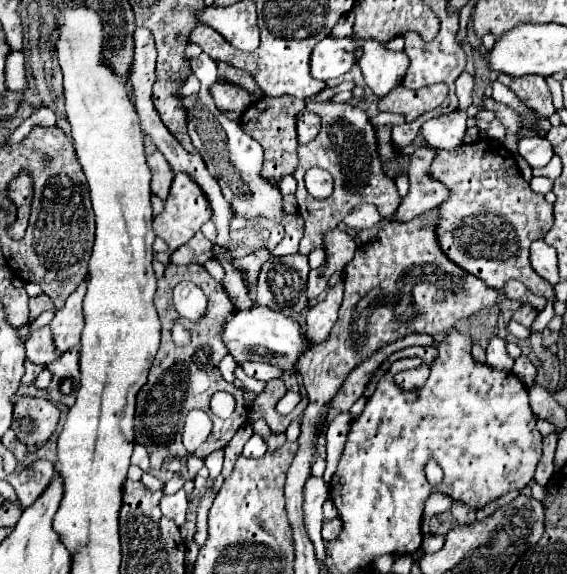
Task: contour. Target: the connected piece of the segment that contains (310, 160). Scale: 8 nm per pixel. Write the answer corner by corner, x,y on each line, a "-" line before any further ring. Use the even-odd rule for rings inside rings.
316,102
308,104
310,112
318,114
322,118
322,126
318,136
308,142
306,146
298,148
298,168
294,170
294,178
298,180
298,212
304,218
304,238
300,242
300,254
310,254
316,248
324,250
324,232
334,230
360,202
372,202
378,206
382,218
394,214
394,210
400,204
400,196
396,190
396,182
388,178
382,170
382,160
378,154
378,140
376,140
376,128
372,126
368,114
352,104
332,104
332,102
-
308,168
324,168
334,178
334,192
330,198
318,200
308,194
304,186
304,172

